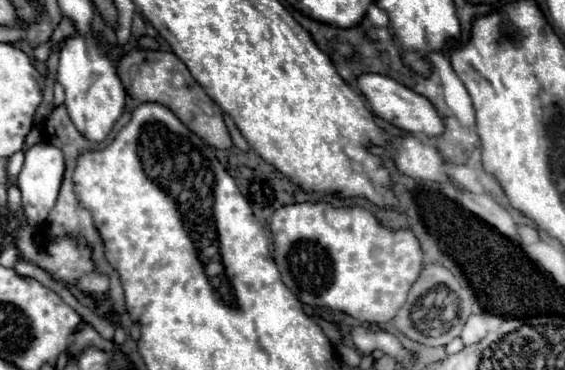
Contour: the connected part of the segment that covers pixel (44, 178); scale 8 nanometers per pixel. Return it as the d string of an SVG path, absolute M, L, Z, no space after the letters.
M37 143L25 153L25 165L17 177L17 187L21 191L23 213L25 213L25 219L29 225L33 225L33 227L41 225L47 219L47 215L49 215L51 207L55 205L57 195L59 195L63 171L65 171L63 153L49 143Z

